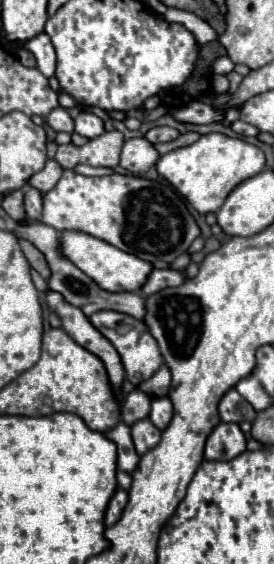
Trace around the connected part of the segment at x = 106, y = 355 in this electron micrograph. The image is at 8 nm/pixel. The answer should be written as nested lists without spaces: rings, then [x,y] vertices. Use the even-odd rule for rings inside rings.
[[[47,292],[47,304],[53,312],[59,314],[59,318],[63,322],[63,330],[79,346],[83,346],[85,350],[89,350],[103,362],[103,366],[109,374],[113,392],[117,396],[121,396],[121,384],[125,380],[125,370],[123,370],[121,358],[119,358],[117,350],[113,348],[113,344],[109,344],[109,340],[105,340],[105,336],[101,336],[101,332],[97,332],[97,328],[93,328],[93,324],[89,324],[89,318],[79,308],[65,304],[65,300],[61,300],[61,296],[57,296],[55,292]]]

